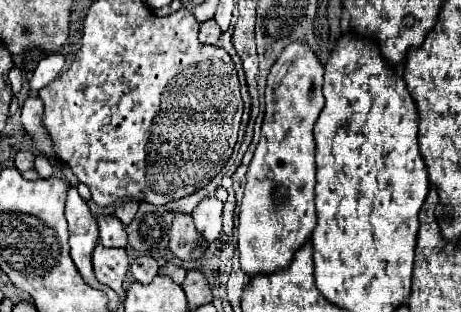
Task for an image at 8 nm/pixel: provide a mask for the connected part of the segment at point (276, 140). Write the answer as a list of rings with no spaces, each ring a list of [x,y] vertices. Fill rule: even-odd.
[[[291,42],[285,46],[277,62],[271,66],[265,88],[265,118],[261,140],[247,170],[247,186],[239,212],[239,254],[245,274],[269,274],[281,266],[289,266],[293,254],[311,238],[317,224],[315,214],[315,138],[313,126],[323,108],[323,66],[309,44]]]

